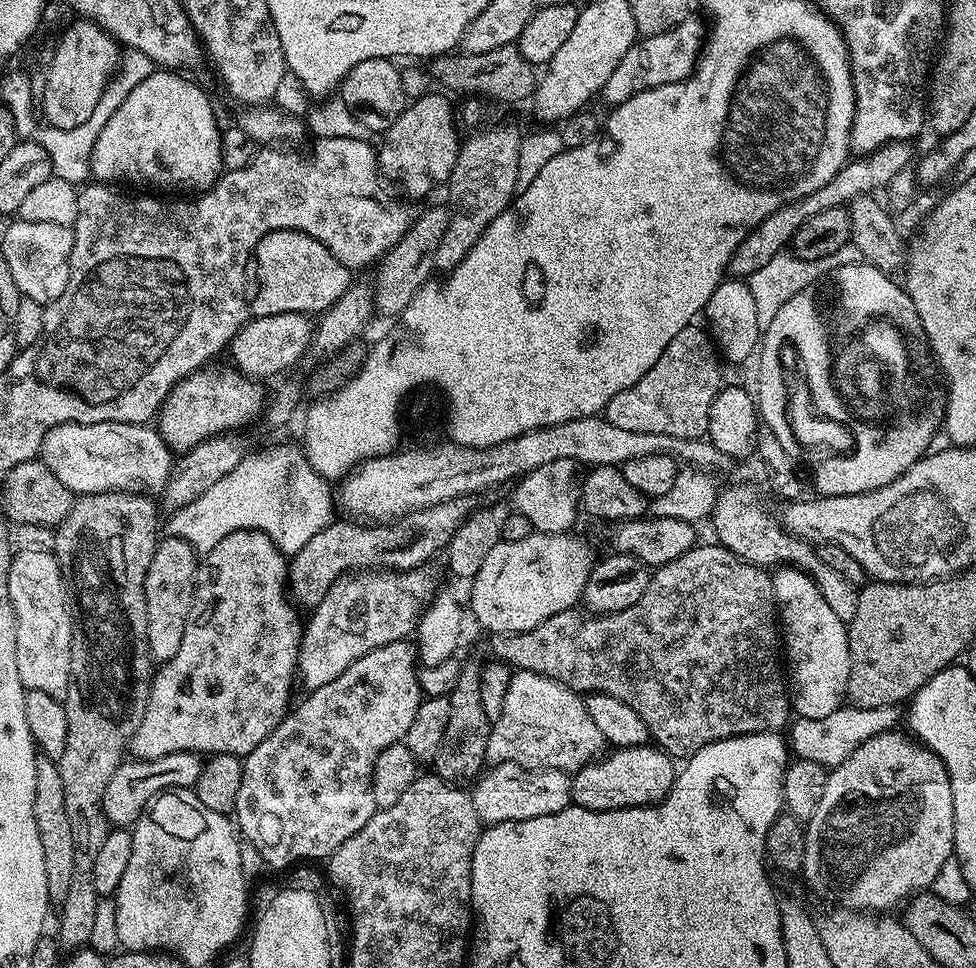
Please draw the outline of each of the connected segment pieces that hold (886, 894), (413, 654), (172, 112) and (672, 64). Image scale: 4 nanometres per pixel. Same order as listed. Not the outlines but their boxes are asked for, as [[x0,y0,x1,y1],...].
[[802,730,954,914],[234,640,422,869],[90,70,224,194],[602,14,706,106]]

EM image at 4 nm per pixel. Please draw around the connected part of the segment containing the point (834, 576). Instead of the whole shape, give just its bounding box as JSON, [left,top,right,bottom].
[710,485,858,624]

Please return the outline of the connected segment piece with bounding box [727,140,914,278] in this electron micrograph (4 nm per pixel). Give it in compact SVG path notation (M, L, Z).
M899 140L893 144L882 146L873 152L867 152L859 158L852 158L845 163L844 167L834 174L834 178L822 190L810 194L806 198L796 200L792 204L783 204L774 214L770 214L760 225L748 234L746 239L740 243L738 250L732 255L732 260L728 264L727 271L736 278L747 278L754 274L761 266L766 266L770 258L781 255L789 247L792 236L806 218L814 214L820 214L822 210L839 208L847 205L853 196L870 196L887 189L889 182L903 168L909 167L913 163L913 145L906 140Z

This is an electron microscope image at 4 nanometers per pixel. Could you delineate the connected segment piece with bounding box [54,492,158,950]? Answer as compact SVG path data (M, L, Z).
M95 492L89 496L80 496L79 499L73 503L70 514L61 524L55 529L54 532L54 555L56 561L60 563L60 573L64 579L64 589L68 592L68 609L72 612L72 653L70 654L70 682L68 683L68 693L66 698L63 700L64 709L66 710L66 751L62 753L62 758L59 760L60 773L62 774L62 794L66 794L66 818L70 818L70 834L74 838L74 875L70 881L70 891L67 892L66 898L63 904L59 905L58 912L60 912L60 932L58 931L58 943L61 949L64 950L79 950L89 943L88 940L96 932L96 907L102 904L101 897L97 896L94 886L92 885L92 871L94 870L94 854L98 854L99 848L102 846L102 842L106 842L106 834L110 830L108 820L104 816L104 807L102 806L102 798L104 797L104 791L106 790L106 782L110 782L110 778L114 774L114 770L118 767L121 762L125 759L126 749L131 745L132 735L134 730L138 730L138 722L142 722L142 714L146 714L146 702L148 701L148 695L150 694L150 686L152 685L152 677L154 675L154 661L150 654L150 646L148 645L148 635L146 634L146 570L150 570L150 558L154 558L154 550L158 543L158 535L156 536L156 508L158 512L158 504L154 501L155 499L149 498L147 495L138 492Z

